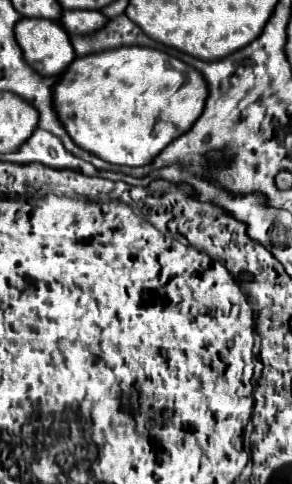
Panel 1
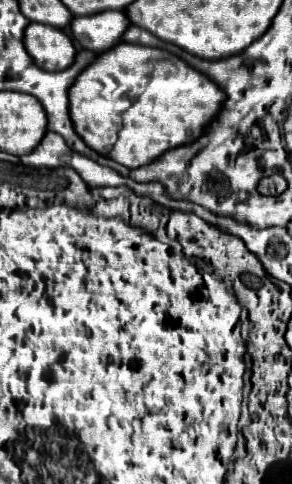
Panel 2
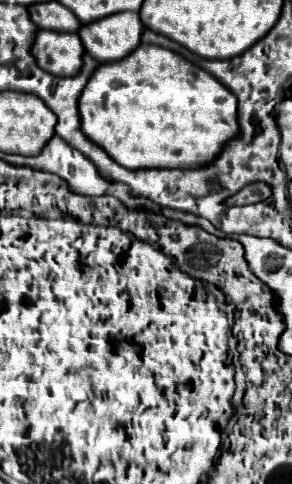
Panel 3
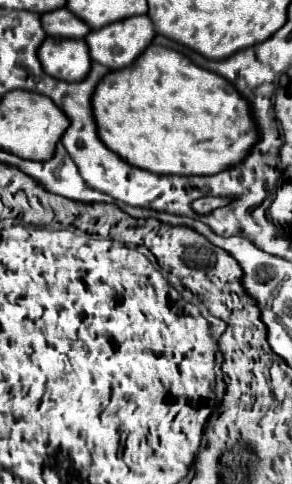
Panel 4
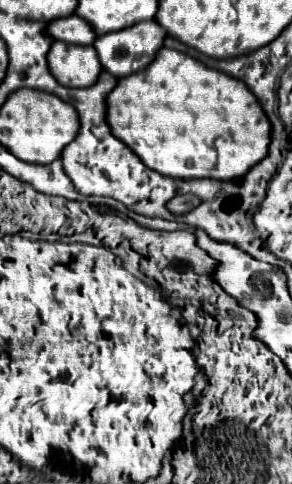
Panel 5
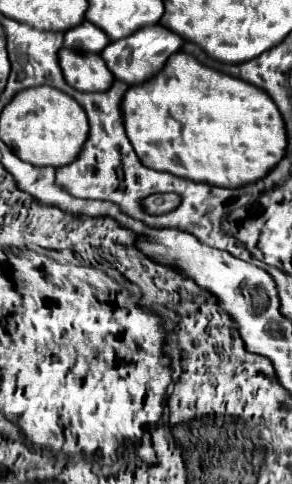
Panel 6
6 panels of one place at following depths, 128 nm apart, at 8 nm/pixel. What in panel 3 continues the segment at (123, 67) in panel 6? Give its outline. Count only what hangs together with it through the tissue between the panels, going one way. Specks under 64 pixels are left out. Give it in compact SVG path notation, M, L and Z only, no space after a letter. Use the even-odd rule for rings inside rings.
M120 12L108 20L84 24L78 32L86 52L100 64L122 60L140 46L144 24L138 12Z

